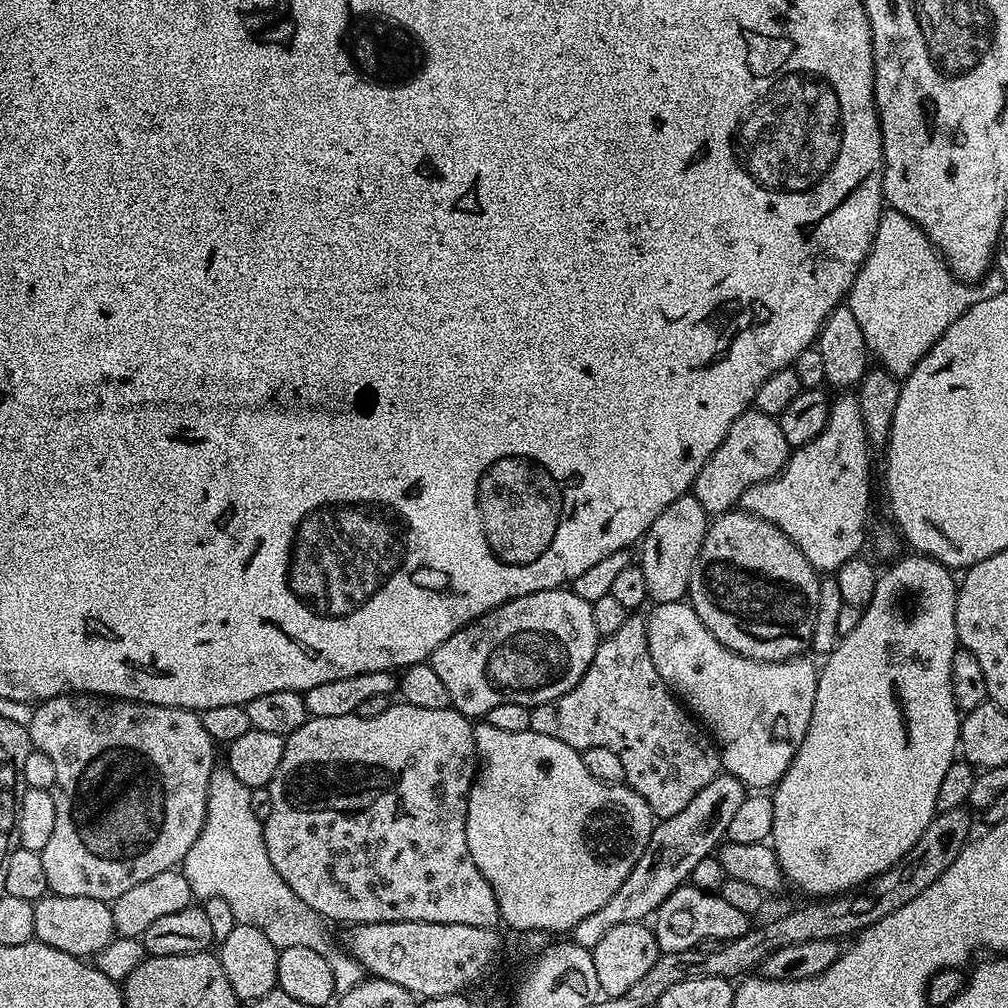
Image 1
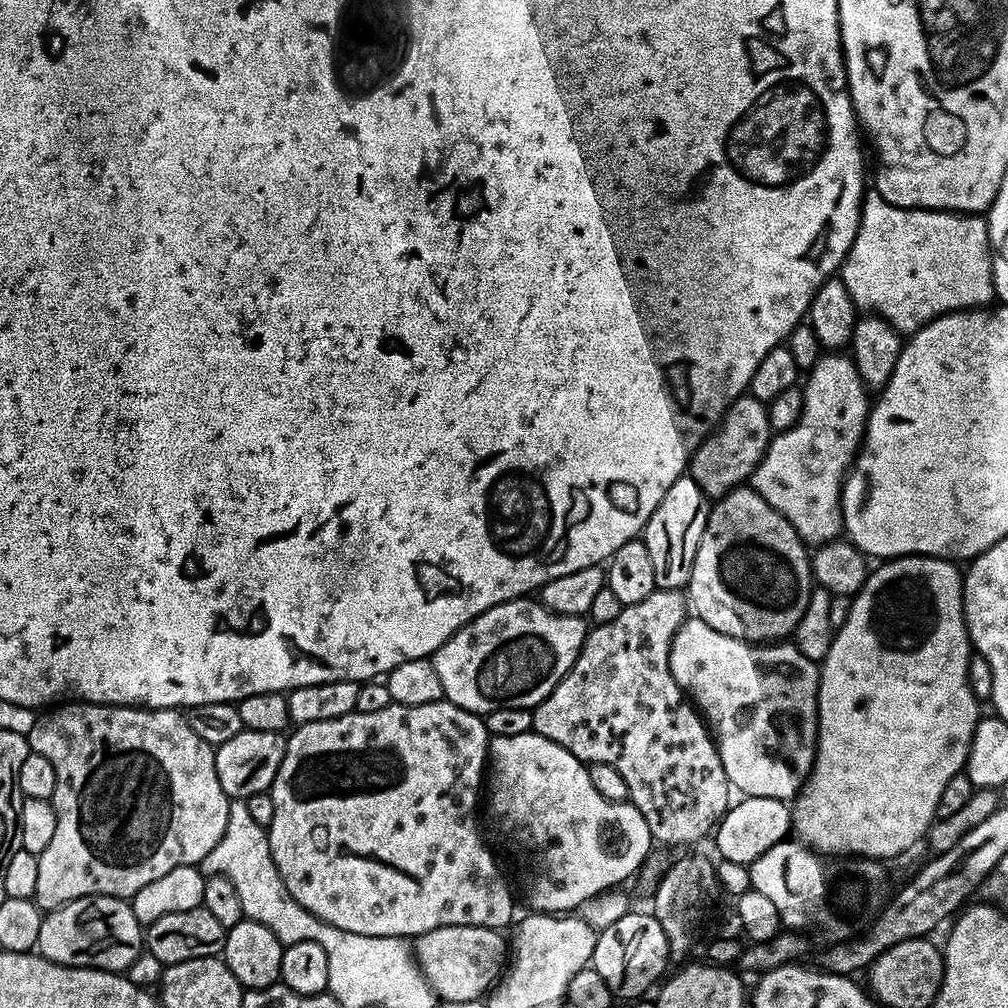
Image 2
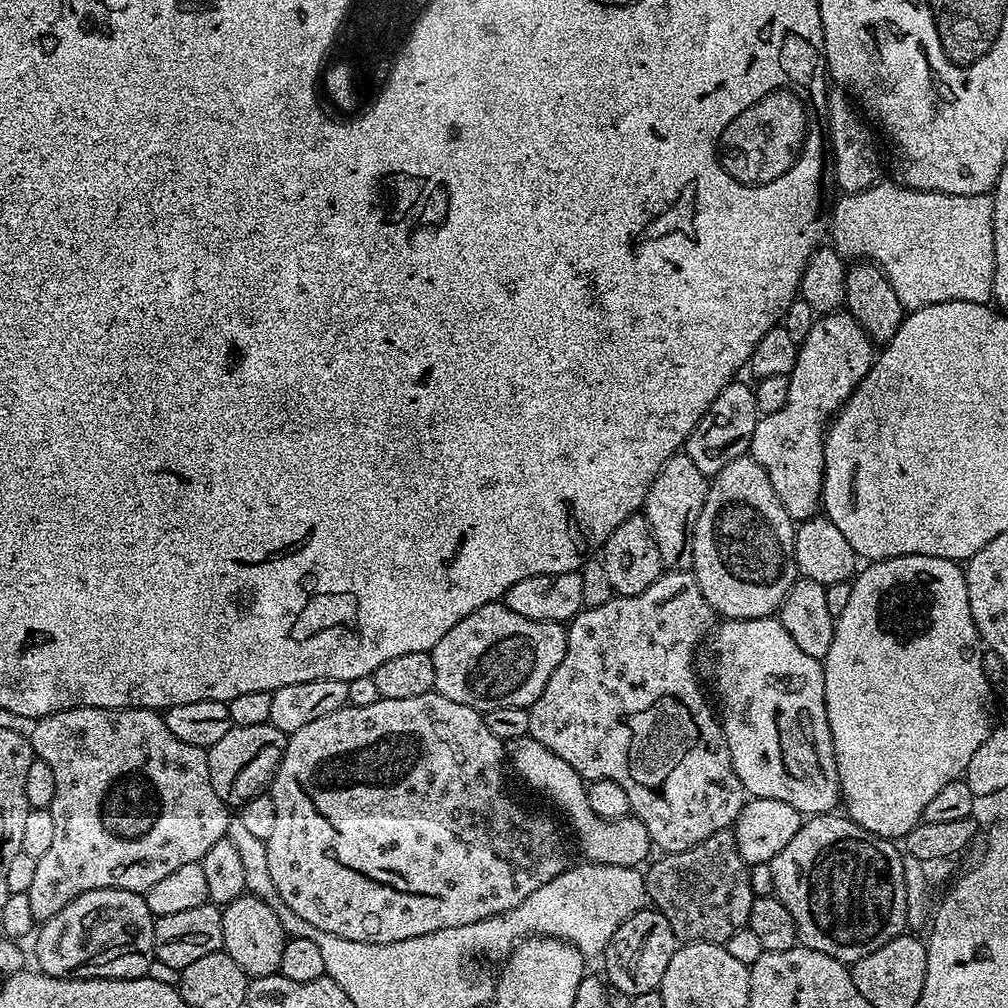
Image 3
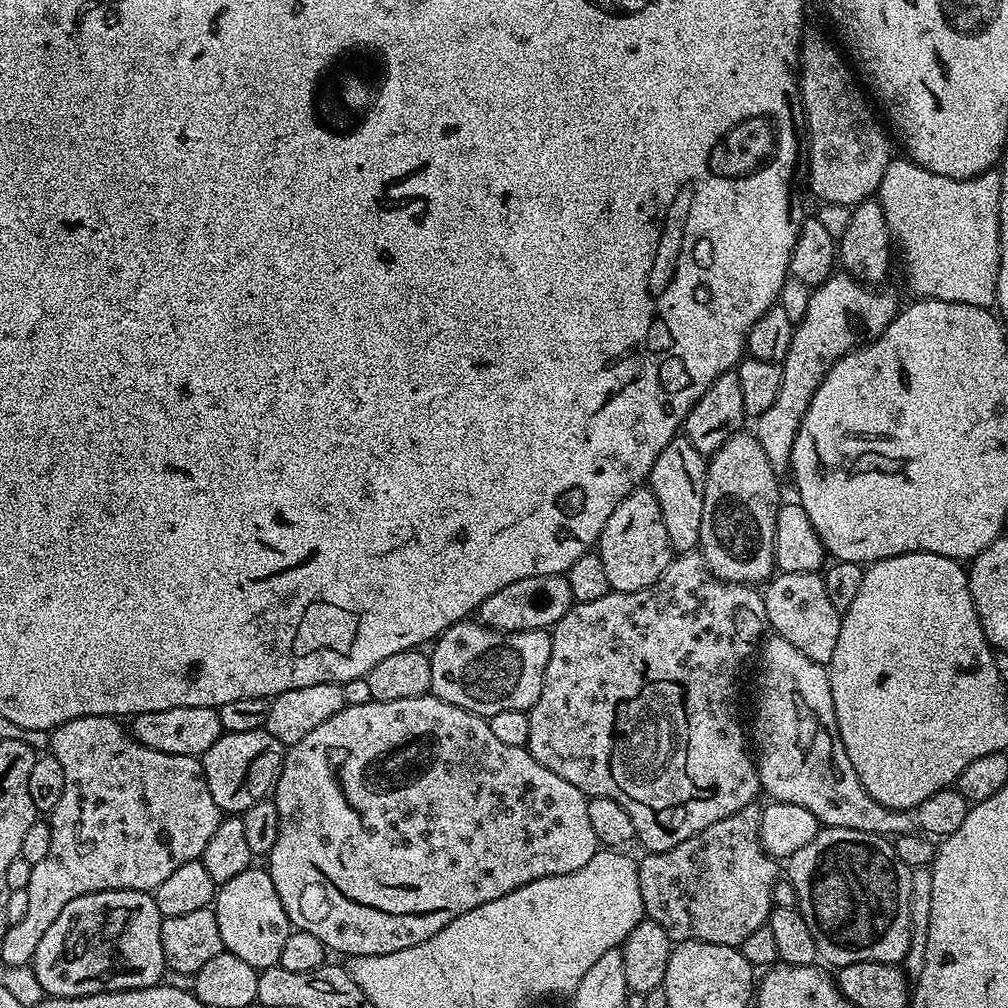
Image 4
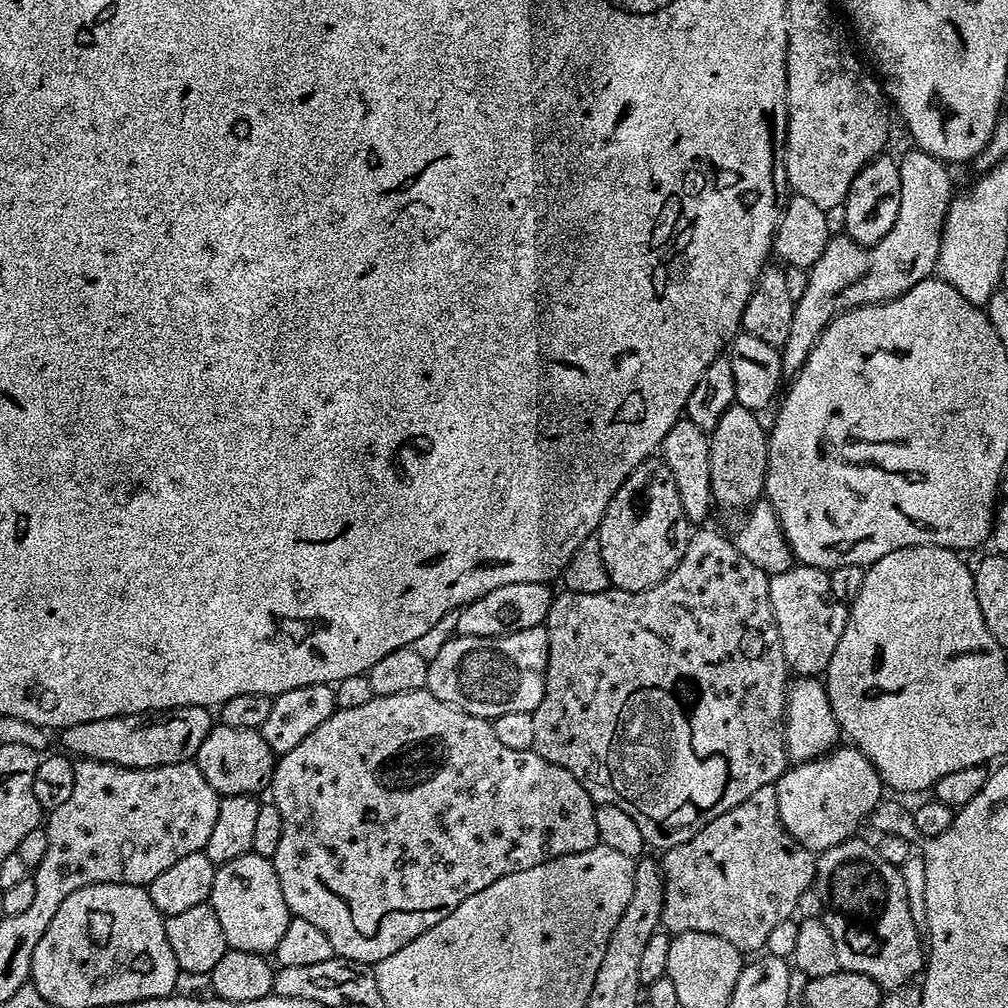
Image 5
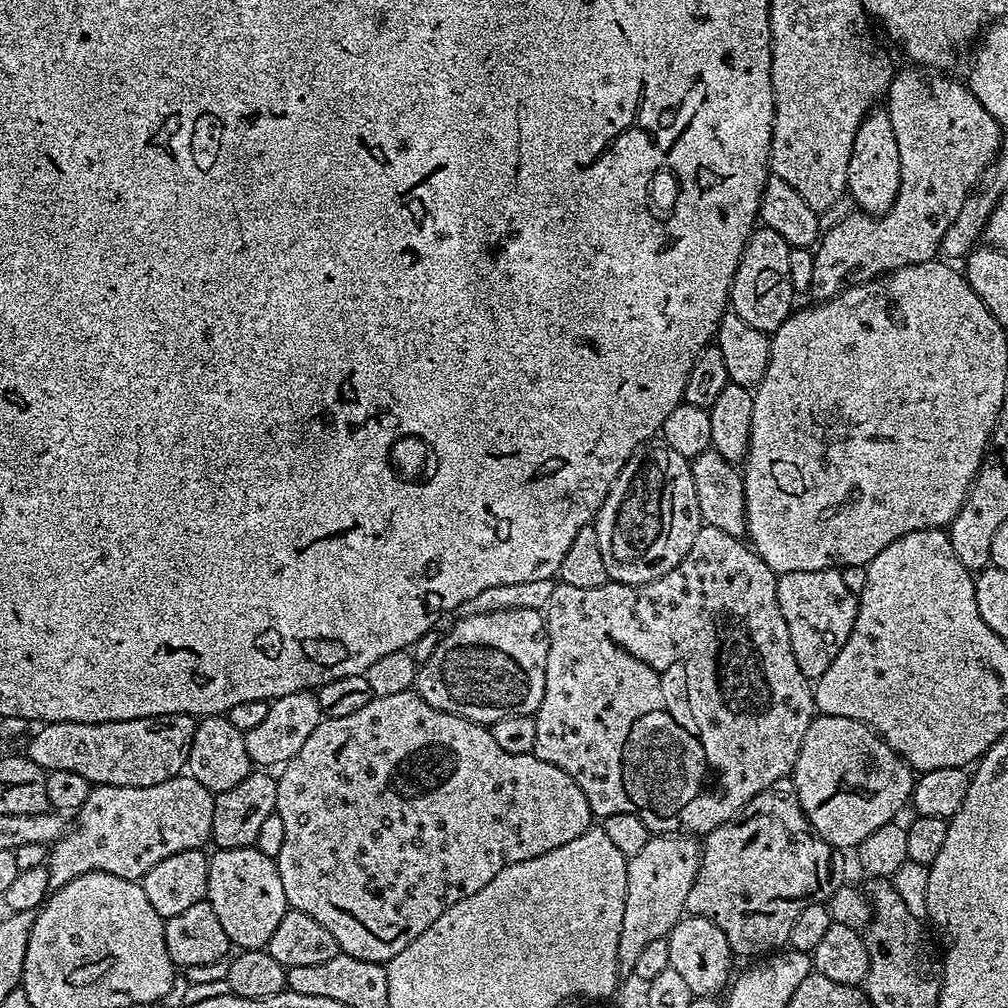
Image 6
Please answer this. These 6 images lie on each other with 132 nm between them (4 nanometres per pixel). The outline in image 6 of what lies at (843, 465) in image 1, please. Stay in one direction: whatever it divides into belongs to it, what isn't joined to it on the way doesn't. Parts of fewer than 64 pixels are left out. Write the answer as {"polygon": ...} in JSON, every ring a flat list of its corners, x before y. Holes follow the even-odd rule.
{"polygon":[[916,66,908,67,912,68,904,68,901,72,899,69,893,75,886,97,890,126,894,126,894,139,898,142,898,198,885,216,867,216,865,212,853,210,838,226,821,235,814,248,814,278,810,289,813,301,830,300,847,288,878,280,885,273,937,259,942,234,950,230,950,222,958,218,962,202,966,202,968,195,983,180,984,173,996,163,996,153,1002,143,1000,123,988,113,982,102,978,102,978,98,974,98,967,83,960,81,959,84,944,76,948,74,933,74]]}

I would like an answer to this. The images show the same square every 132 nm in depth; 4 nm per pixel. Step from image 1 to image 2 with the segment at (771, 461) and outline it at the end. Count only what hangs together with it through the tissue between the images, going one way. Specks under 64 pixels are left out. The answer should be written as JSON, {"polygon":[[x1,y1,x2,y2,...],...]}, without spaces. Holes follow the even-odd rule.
{"polygon":[[750,394,740,396,724,411,720,423,698,446,692,456,690,475,709,498,726,495,731,488,741,487,763,458,774,433,768,417,768,406]]}

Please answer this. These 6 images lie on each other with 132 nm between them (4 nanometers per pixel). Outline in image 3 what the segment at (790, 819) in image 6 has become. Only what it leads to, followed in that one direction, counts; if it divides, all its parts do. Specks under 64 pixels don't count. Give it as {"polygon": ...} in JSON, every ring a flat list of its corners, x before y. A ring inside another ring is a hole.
{"polygon":[[735,831,715,832,693,848,661,857,647,865,644,885,651,907,670,922,677,941,724,944,736,931,748,927,754,897,748,877,750,868,738,854]]}

